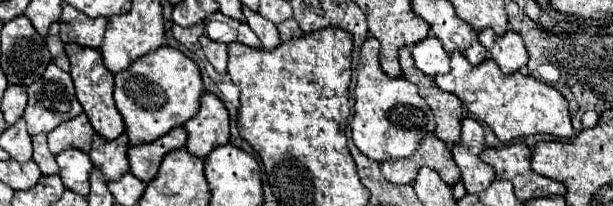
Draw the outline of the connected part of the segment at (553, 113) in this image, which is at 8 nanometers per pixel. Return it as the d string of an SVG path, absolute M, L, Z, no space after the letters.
M451 54L451 70L447 74L435 76L435 84L443 92L455 94L475 118L489 124L493 134L503 144L533 134L549 134L559 140L567 140L573 136L567 100L553 86L533 76L521 76L519 72L503 74L493 60L485 60L481 66L475 68L467 62L465 56Z

